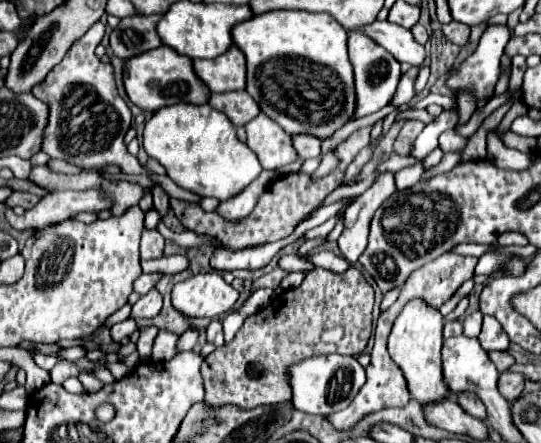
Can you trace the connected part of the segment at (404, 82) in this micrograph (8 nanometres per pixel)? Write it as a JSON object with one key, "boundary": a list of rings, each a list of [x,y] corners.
{"boundary":[[[411,67],[406,73],[402,74],[391,101],[392,105],[401,106],[402,104],[408,104],[416,96],[414,82],[416,82],[418,72],[419,68]]]}

